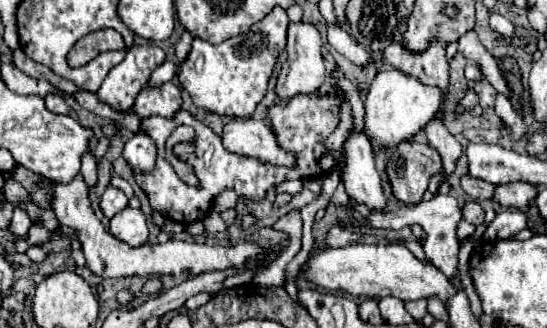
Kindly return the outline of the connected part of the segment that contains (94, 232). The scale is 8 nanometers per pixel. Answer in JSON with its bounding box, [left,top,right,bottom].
[51,174,261,278]

